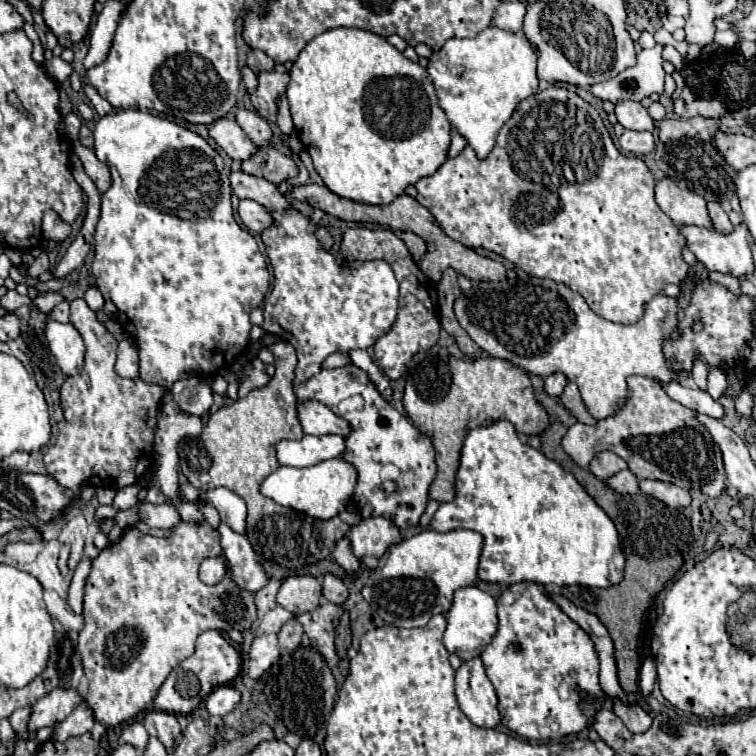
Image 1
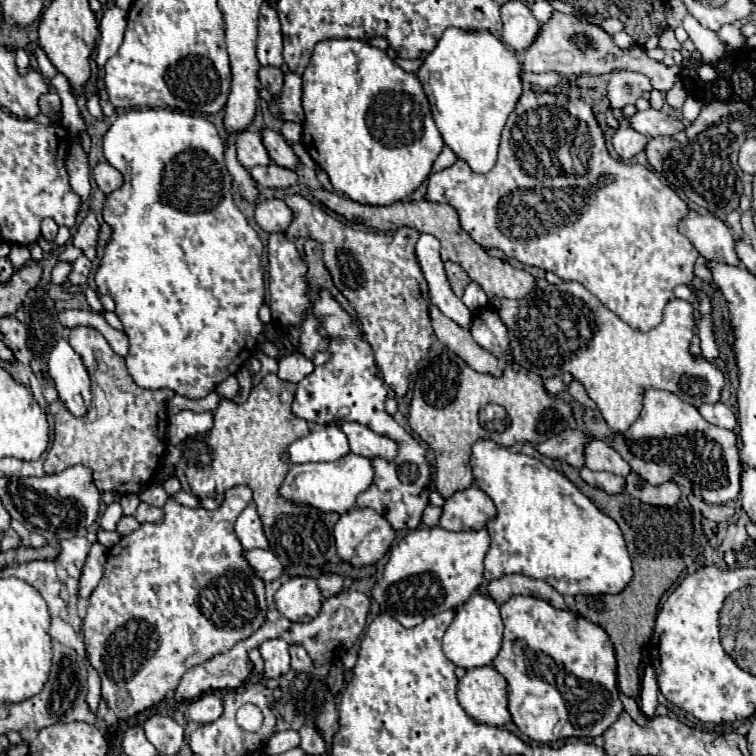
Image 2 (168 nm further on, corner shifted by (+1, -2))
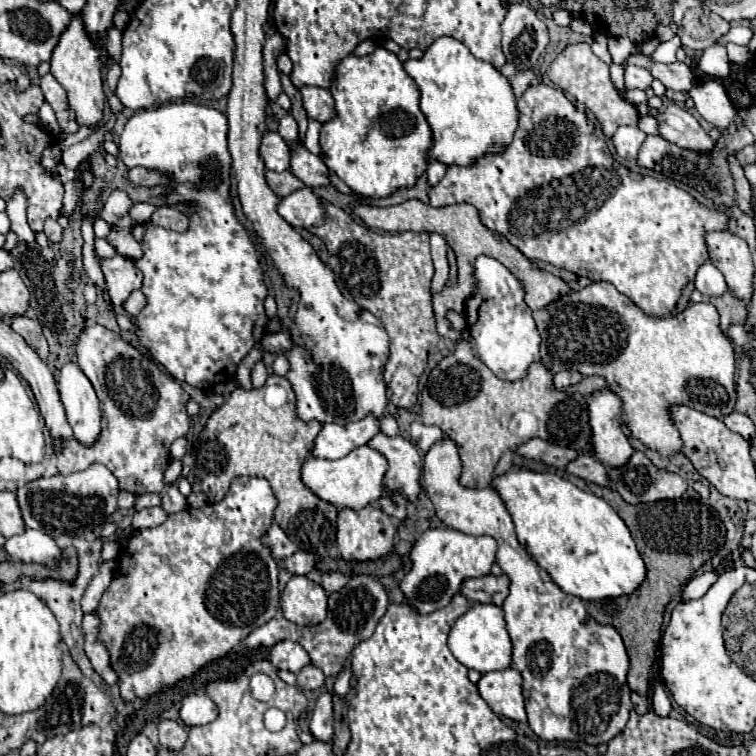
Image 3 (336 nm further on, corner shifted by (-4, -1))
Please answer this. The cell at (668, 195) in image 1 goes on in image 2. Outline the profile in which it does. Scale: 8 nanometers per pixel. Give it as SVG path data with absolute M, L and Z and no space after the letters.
M689 210L689 216L679 224L679 232L685 234L697 252L709 262L731 266L739 264L733 232L725 226L723 220L715 216L701 216L695 210Z

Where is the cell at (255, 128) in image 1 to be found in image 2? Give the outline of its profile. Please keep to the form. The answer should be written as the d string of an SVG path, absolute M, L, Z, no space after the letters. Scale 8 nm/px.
M261 130L261 136L265 140L265 148L267 148L269 156L273 158L273 162L277 166L283 166L283 168L289 168L289 170L297 170L299 158L293 152L291 144L287 144L281 134L277 134L273 130Z

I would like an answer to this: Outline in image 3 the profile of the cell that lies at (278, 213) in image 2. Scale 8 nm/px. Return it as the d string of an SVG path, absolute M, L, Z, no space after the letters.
M310 187L282 197L276 209L282 219L286 219L292 227L310 227L320 225L324 221L322 201L312 193Z

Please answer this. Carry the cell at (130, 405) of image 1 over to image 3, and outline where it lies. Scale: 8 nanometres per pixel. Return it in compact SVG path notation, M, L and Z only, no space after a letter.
M92 325L82 331L76 345L76 357L80 367L96 367L106 427L102 427L100 436L90 447L84 447L74 437L62 439L62 449L56 453L58 471L68 475L92 463L102 463L118 479L120 489L134 495L160 493L170 459L170 445L174 439L184 437L190 427L184 409L190 395L152 357L146 357L140 349L102 325Z

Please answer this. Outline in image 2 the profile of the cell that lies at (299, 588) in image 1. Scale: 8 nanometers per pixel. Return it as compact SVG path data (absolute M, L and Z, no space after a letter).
M287 580L275 594L275 606L291 622L311 622L321 610L321 592L317 580Z

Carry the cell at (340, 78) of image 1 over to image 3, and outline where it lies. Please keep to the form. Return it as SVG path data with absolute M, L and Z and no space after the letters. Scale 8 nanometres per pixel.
M378 47L364 57L354 53L346 55L346 59L338 61L334 69L330 93L334 97L334 117L320 129L320 149L326 167L334 171L354 193L364 197L380 199L390 197L398 189L414 187L428 169L428 151L434 139L430 139L430 125L418 107L418 87L414 87L414 79L406 75L398 57L384 47Z

